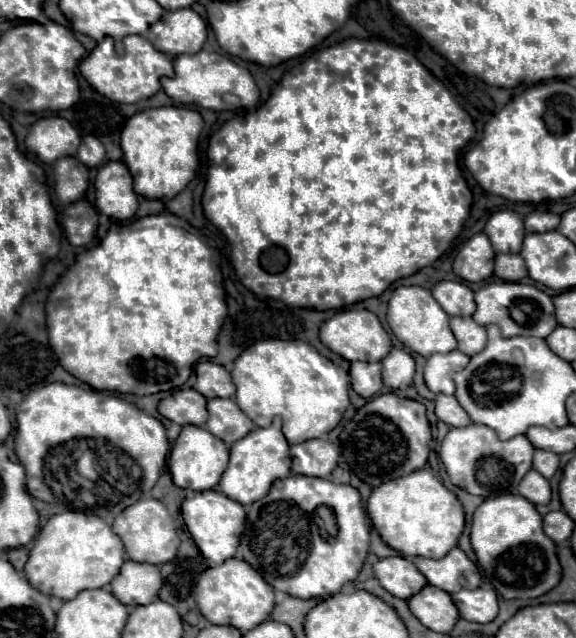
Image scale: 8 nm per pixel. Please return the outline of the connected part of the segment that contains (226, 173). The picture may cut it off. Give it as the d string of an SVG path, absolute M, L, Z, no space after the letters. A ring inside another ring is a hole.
M346 39L316 51L298 67L288 71L270 101L246 119L226 121L212 137L208 147L208 181L202 197L202 209L230 243L230 259L236 277L244 287L260 297L278 299L290 307L302 309L340 309L370 297L382 295L396 279L414 275L418 269L432 265L458 237L472 203L472 195L462 177L460 156L468 141L474 137L472 117L456 103L450 90L436 79L420 61L402 47L379 40Z

